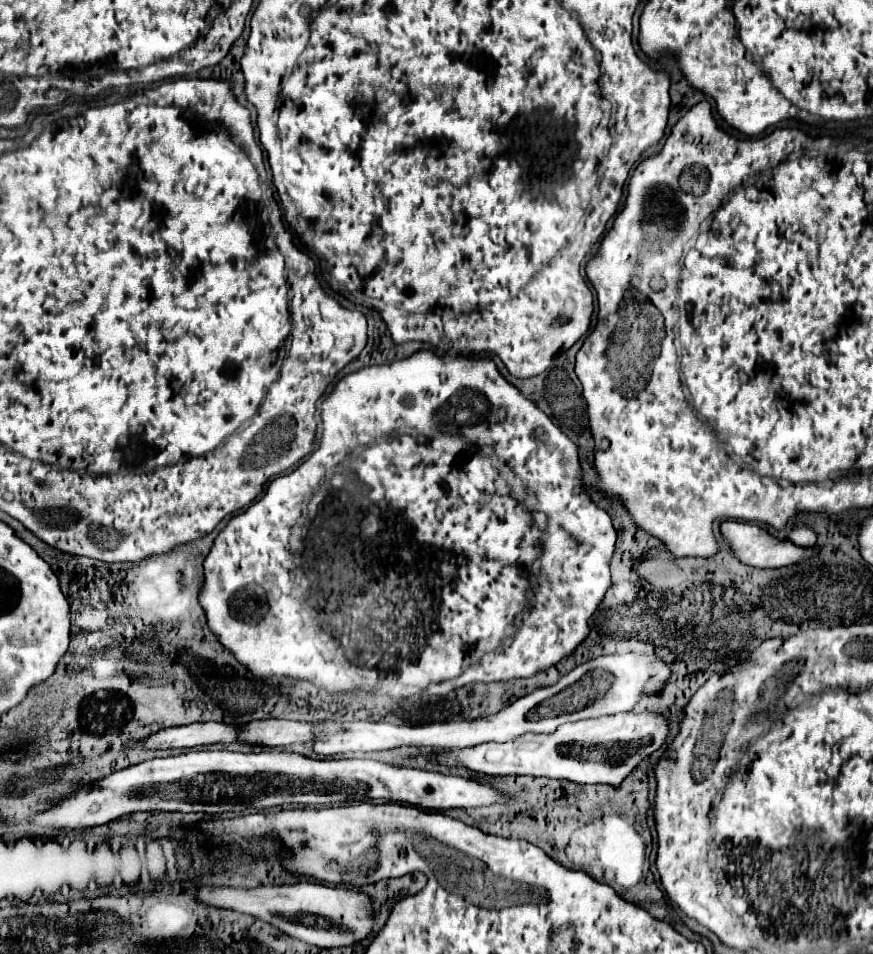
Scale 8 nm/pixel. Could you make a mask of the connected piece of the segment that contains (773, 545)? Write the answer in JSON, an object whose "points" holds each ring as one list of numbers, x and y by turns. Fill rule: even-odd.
{"points":[[726,521,720,525,722,535,730,541,736,557,754,567,788,567,814,559,818,549,798,547,792,541,780,541,752,523]]}

